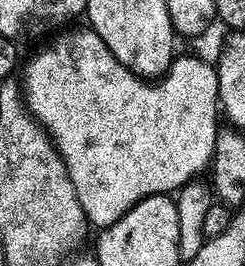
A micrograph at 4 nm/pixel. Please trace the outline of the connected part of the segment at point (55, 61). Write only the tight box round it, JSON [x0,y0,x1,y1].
[22,28,221,228]

